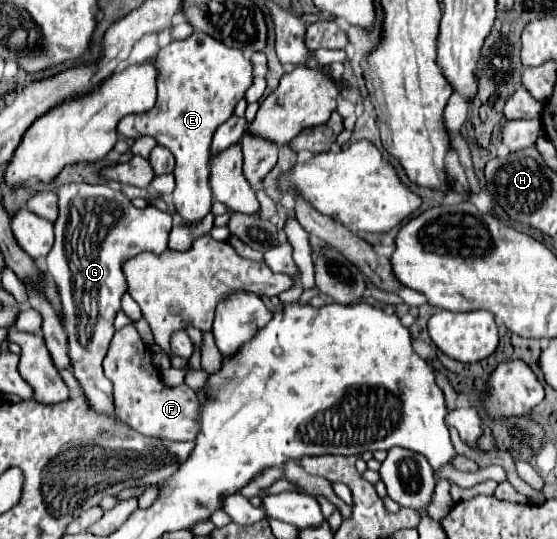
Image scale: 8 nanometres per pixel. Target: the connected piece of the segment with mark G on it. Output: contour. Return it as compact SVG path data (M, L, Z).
M72 183L58 191L60 215L54 223L56 241L48 253L48 273L58 285L68 331L68 355L72 371L98 413L114 415L112 383L102 373L102 359L114 335L114 317L120 311L120 297L126 291L122 263L142 251L162 253L168 249L172 215L152 207L138 209L120 191L108 185Z

